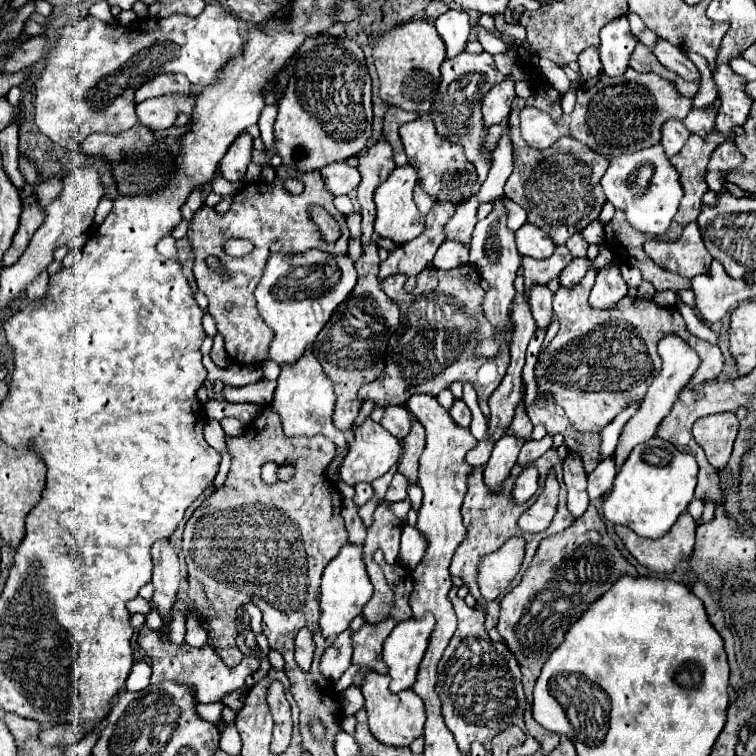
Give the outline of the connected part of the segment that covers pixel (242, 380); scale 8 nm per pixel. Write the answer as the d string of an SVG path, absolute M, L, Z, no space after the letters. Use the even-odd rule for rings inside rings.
M204 355L202 359L206 371L208 371L207 381L222 381L224 385L230 385L232 387L244 387L244 385L250 385L250 383L256 383L258 379L262 379L262 369L260 367L248 367L248 365L236 365L236 363L230 363L226 369L220 369L212 359L210 355Z

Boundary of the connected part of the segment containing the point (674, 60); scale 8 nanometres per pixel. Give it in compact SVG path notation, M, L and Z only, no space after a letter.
M658 41L658 45L656 45L656 49L654 49L654 55L658 57L658 61L666 67L666 69L670 69L670 71L674 71L674 73L678 73L682 79L686 79L686 81L690 81L690 83L700 83L700 71L698 71L698 67L684 55L684 51L682 49L678 49L678 47L674 47L672 43L668 43L668 41Z

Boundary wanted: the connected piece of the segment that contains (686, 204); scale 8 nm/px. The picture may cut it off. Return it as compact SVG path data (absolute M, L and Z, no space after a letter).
M690 135L686 145L680 149L680 153L672 155L672 165L680 171L682 185L684 185L684 197L680 201L680 209L676 217L672 219L672 225L666 233L662 233L660 241L676 241L682 235L682 229L696 221L702 209L702 195L708 191L708 185L704 181L706 165L710 161L710 153L720 145L720 141L704 141L698 135Z

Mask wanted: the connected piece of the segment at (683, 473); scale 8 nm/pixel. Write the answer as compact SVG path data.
M652 437L636 445L614 479L612 493L604 499L604 517L616 525L626 525L642 537L658 539L670 531L676 519L694 499L698 465L690 453L678 451L670 441Z

